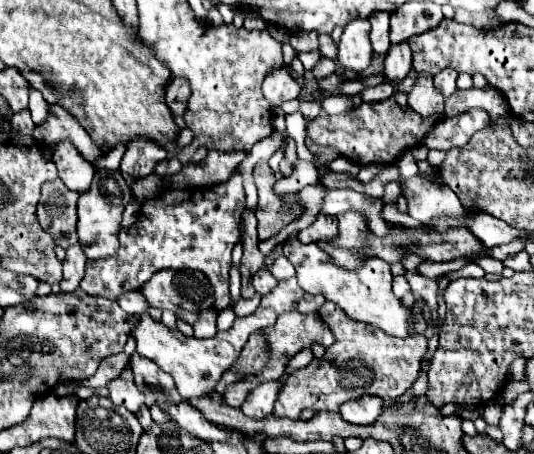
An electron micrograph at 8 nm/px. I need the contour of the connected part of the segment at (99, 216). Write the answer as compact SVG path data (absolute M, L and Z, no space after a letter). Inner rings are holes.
M98 170L94 174L92 190L88 190L88 194L80 194L78 198L78 236L86 258L90 260L110 258L118 252L120 248L118 232L120 232L122 212L124 206L130 202L130 198L132 192L118 170Z

